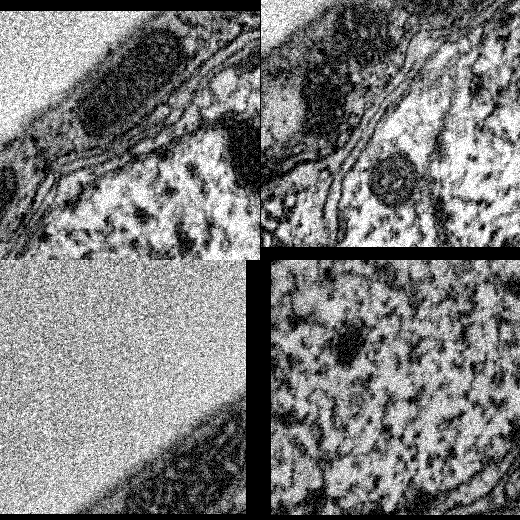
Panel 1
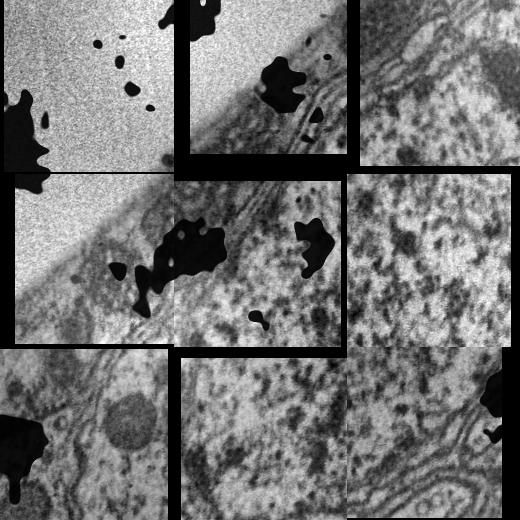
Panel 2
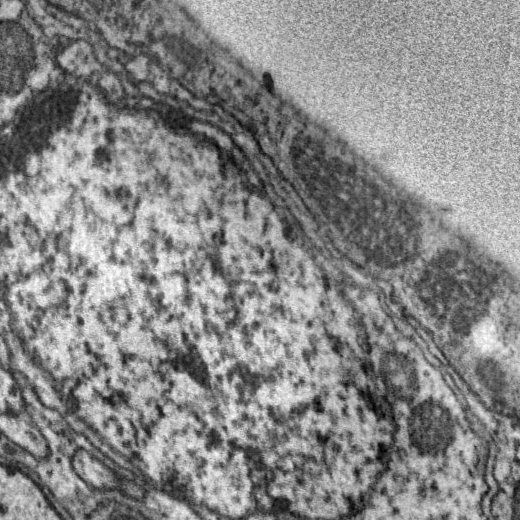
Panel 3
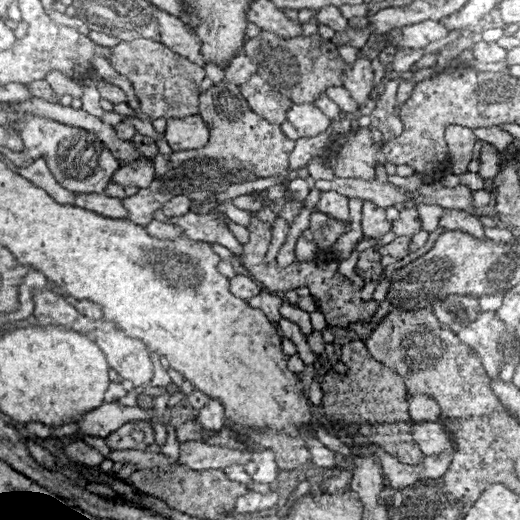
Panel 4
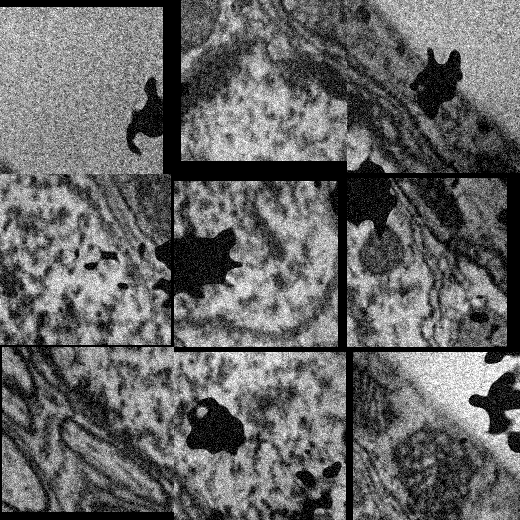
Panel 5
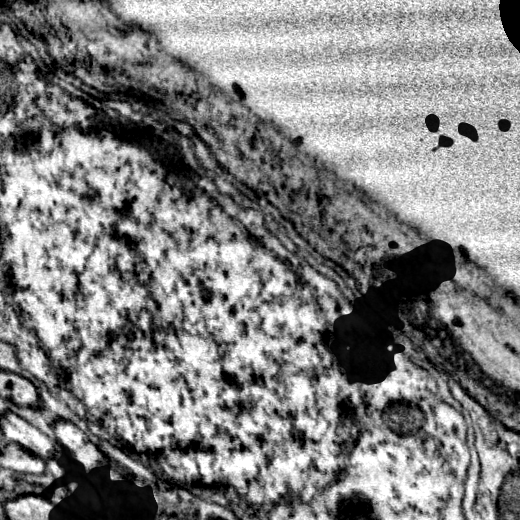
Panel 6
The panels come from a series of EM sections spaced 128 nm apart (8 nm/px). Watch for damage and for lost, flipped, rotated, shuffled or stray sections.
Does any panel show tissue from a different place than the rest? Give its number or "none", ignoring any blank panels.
4

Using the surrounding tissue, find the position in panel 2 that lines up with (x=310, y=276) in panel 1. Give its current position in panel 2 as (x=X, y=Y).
(x=286, y=240)

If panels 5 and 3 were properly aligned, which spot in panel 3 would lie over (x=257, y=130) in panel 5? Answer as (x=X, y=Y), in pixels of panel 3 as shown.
(x=89, y=182)

